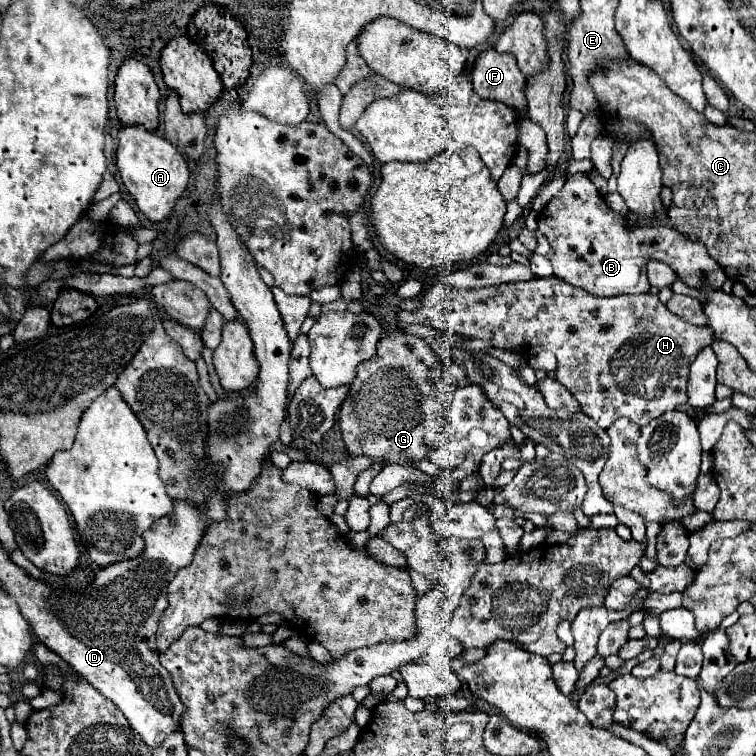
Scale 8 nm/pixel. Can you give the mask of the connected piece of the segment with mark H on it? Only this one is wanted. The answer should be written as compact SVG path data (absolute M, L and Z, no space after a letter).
M536 277L530 281L504 283L476 291L434 283L422 297L422 309L398 313L402 323L430 325L434 329L452 331L470 339L490 341L492 347L514 351L524 358L541 351L552 351L558 359L558 381L576 397L582 411L590 415L602 429L608 429L618 417L628 417L642 427L662 413L684 405L688 367L696 359L696 353L714 341L714 333L708 327L696 327L676 317L666 309L658 295L650 291L624 297L594 297L558 277Z

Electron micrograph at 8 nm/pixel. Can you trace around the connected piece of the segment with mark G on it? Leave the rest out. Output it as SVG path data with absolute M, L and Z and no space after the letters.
M404 329L388 333L378 343L378 353L360 363L354 383L340 407L340 431L348 449L348 457L370 457L384 465L398 463L404 467L416 467L418 461L428 459L430 451L442 443L444 427L444 409L450 405L450 397L458 389L456 379L446 373L446 367L440 367L440 359L432 355L432 349L422 337L410 335Z

